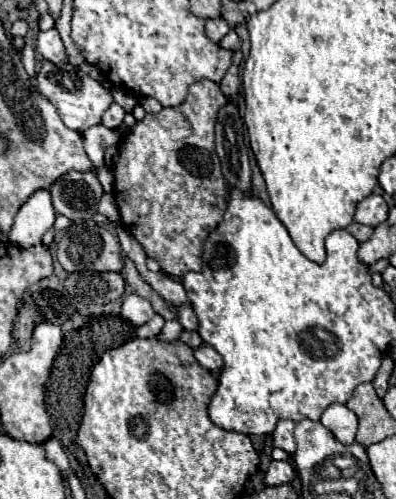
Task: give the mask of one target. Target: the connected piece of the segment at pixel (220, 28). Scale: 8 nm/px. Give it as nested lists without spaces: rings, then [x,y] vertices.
[[[209,20],[205,24],[205,30],[207,30],[207,38],[213,40],[213,42],[219,42],[231,28],[225,20]]]

